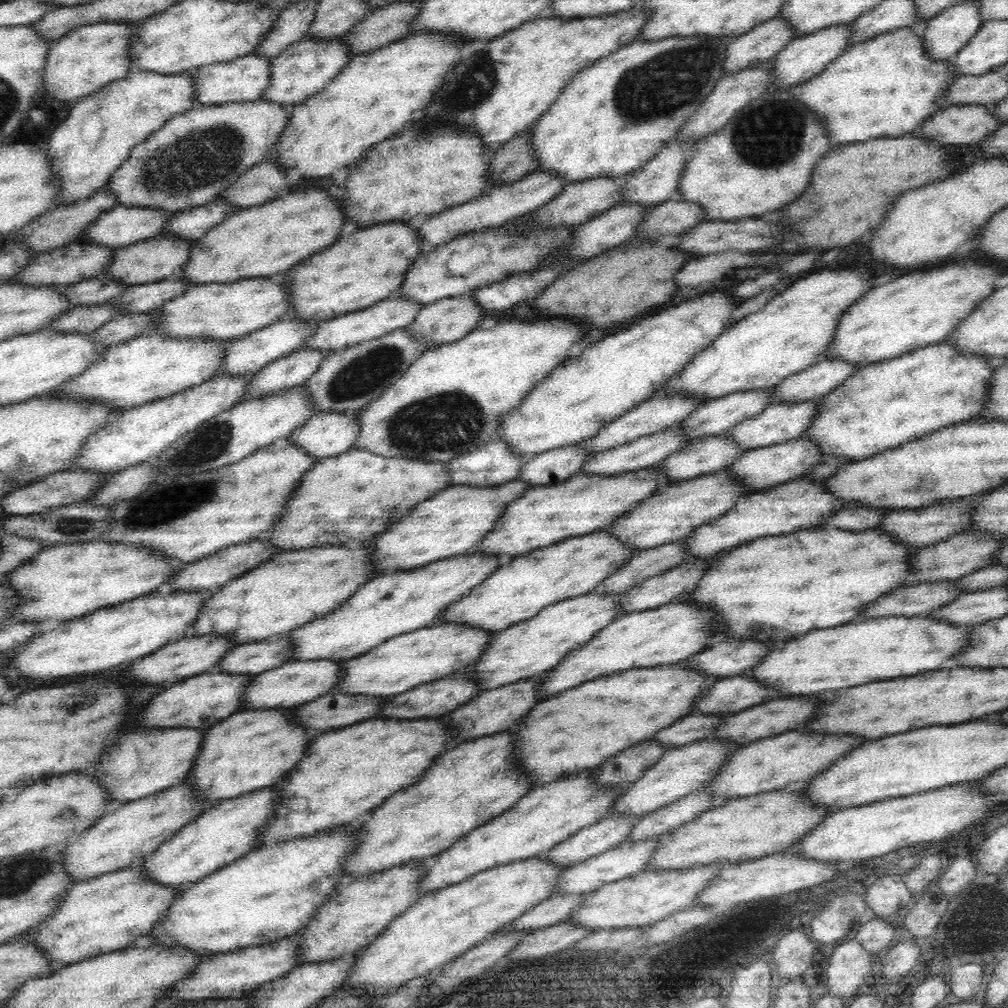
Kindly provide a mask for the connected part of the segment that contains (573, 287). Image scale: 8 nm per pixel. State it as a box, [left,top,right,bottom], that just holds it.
[536,241,696,329]

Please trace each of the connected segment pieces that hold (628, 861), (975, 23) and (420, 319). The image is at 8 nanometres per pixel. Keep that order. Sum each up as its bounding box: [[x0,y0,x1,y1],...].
[[552,837,660,896],[924,1,983,61],[405,293,484,348]]

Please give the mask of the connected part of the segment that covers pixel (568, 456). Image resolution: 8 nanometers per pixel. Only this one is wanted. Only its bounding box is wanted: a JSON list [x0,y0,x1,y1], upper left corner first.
[517,444,593,487]

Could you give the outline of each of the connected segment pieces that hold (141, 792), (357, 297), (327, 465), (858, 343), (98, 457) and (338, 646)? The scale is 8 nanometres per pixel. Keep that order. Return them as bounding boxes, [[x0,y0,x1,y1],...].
[[90,728,206,804],[284,221,426,323],[261,449,451,552],[827,260,1004,365],[72,374,254,474],[285,552,506,662]]

